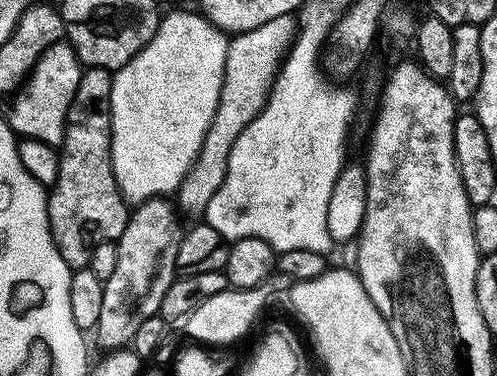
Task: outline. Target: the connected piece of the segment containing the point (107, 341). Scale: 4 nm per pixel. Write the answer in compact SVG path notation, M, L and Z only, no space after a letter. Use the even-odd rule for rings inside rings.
M152 199L138 205L130 211L127 227L117 243L117 268L113 276L104 282L105 300L101 300L101 320L97 320L93 337L104 346L104 351L112 352L130 347L133 336L137 336L137 328L145 324L145 320L156 317L161 308L161 300L165 300L165 292L169 292L171 283L177 277L174 258L177 256L181 237L180 215L170 201Z

